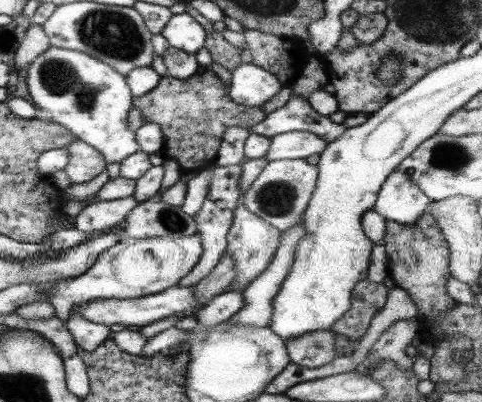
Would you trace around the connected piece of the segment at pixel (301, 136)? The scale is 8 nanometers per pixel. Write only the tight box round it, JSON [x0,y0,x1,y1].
[265,131,327,161]

